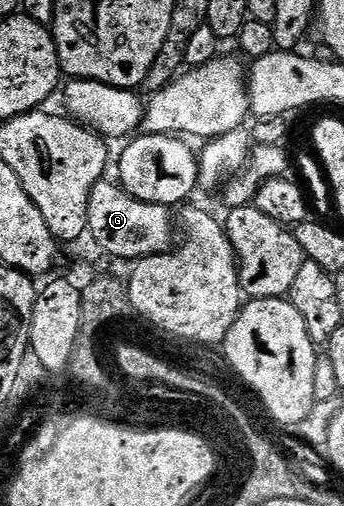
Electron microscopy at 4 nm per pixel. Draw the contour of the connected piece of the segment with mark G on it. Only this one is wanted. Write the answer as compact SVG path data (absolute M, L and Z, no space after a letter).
M98 182L89 196L87 232L100 244L104 255L111 257L112 254L115 258L138 260L172 249L176 241L175 226L171 223L172 211L166 206L137 200L128 190L123 189L122 185L112 182Z

